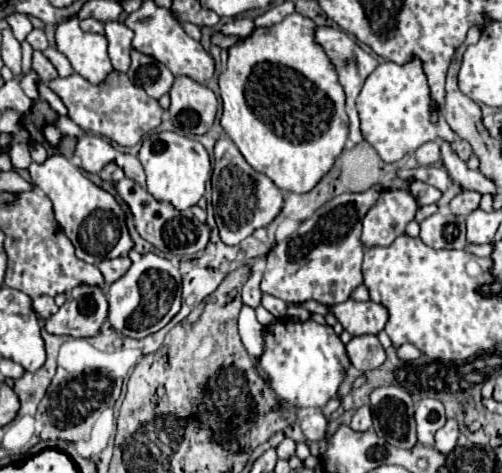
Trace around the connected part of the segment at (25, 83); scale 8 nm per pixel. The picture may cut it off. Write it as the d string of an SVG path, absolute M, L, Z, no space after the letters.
M28 72L26 76L24 76L24 80L20 82L20 86L22 86L22 90L24 90L24 94L34 102L34 100L38 100L38 88L36 88L36 80L38 80L38 76L34 74L34 72Z

